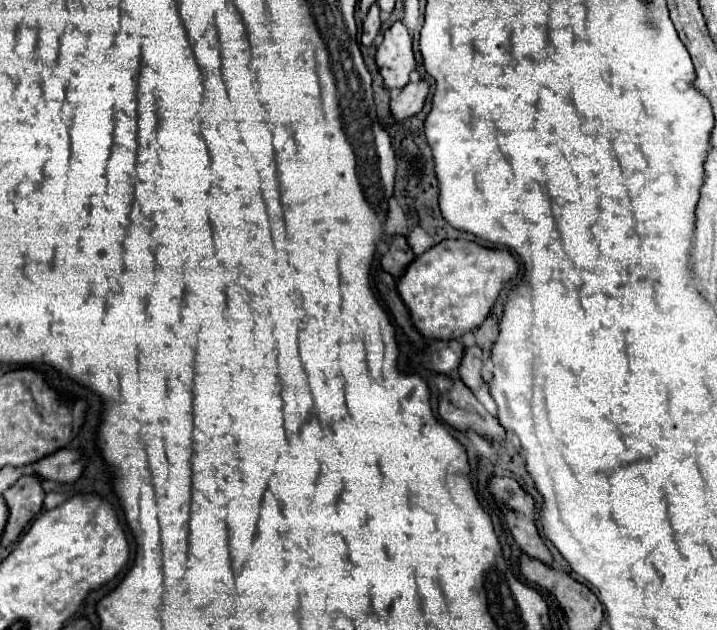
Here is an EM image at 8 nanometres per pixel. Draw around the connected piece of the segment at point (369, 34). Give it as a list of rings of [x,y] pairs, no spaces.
[[[372,4],[368,10],[368,16],[362,22],[362,44],[370,46],[374,42],[374,36],[380,32],[380,8],[378,4]]]

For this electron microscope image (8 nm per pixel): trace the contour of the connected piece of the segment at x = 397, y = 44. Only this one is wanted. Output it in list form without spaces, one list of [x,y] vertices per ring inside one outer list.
[[[394,22],[384,32],[384,42],[376,50],[378,72],[384,78],[384,88],[400,90],[408,84],[408,74],[414,70],[412,36],[402,22]]]

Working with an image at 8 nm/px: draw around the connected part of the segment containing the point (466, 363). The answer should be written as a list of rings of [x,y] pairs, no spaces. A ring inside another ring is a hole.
[[[468,346],[464,348],[464,354],[460,358],[460,364],[458,364],[458,374],[462,378],[462,382],[468,386],[468,388],[478,388],[478,386],[484,386],[486,380],[482,376],[482,368],[484,368],[484,360],[482,360],[482,350],[478,346]]]

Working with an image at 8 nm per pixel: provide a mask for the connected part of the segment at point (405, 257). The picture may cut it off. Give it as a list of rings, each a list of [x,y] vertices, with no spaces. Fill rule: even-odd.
[[[396,234],[396,236],[392,238],[392,242],[388,244],[388,252],[380,256],[382,268],[384,268],[386,272],[390,272],[394,278],[398,278],[412,260],[414,260],[414,254],[412,254],[412,250],[408,248],[406,238],[400,236],[400,234]]]

